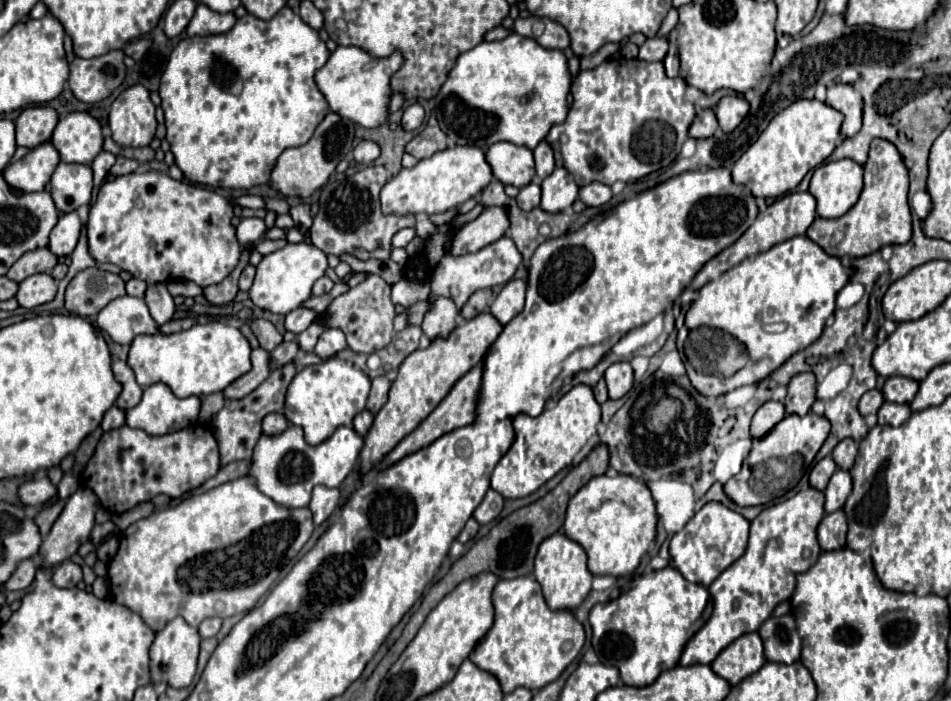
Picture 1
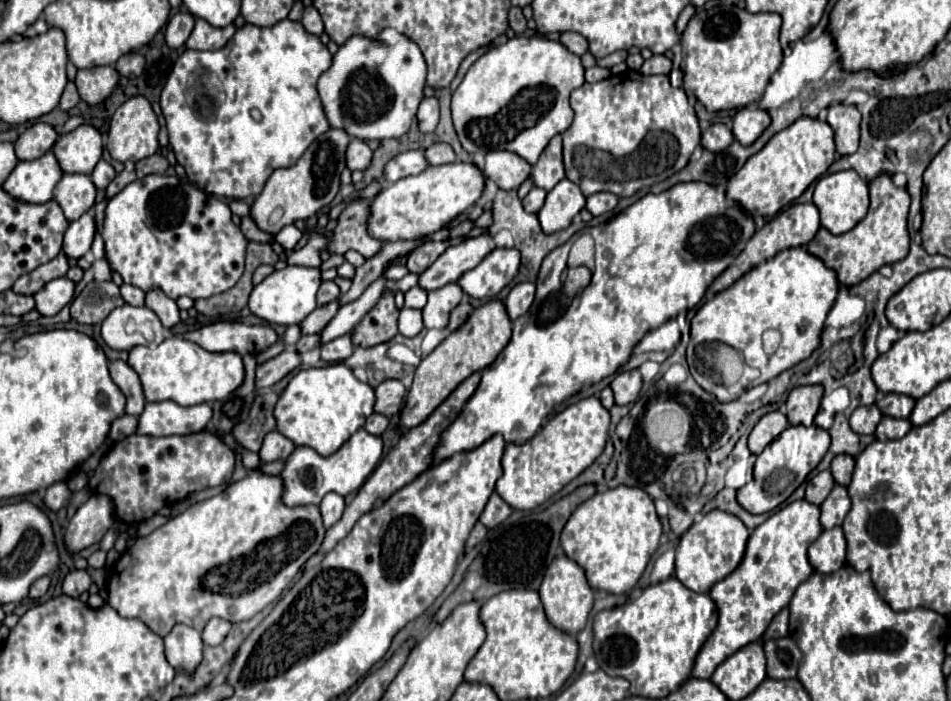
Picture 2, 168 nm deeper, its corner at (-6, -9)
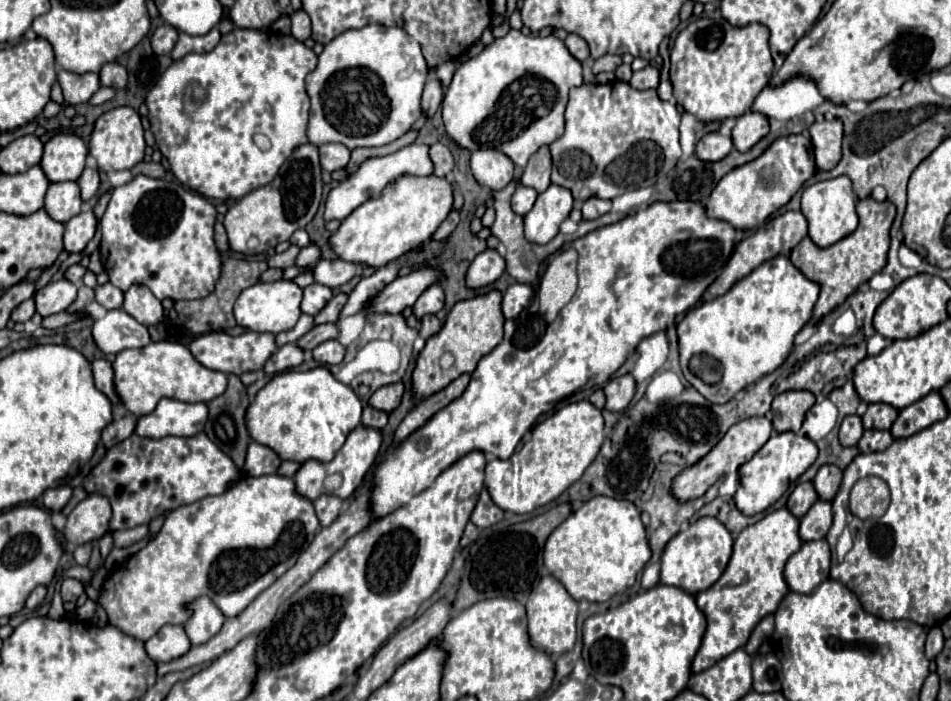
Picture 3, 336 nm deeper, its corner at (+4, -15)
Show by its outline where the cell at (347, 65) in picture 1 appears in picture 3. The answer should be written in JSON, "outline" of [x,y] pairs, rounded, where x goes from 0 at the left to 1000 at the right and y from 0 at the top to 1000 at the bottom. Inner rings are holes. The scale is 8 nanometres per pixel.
{"outline":[[[385,36],[381,41],[368,41],[349,56],[339,78],[334,96],[322,110],[322,130],[326,136],[326,173],[324,198],[330,207],[360,204],[366,213],[374,210],[397,210],[423,195],[433,175],[444,164],[442,138],[450,110],[450,96],[444,81],[442,64],[421,39]]]}

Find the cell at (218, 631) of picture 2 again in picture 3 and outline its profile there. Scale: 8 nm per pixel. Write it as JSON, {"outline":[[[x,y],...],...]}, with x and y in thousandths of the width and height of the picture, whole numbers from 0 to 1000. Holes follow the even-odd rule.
{"outline":[[[219,852],[206,854],[200,863],[200,869],[202,869],[202,880],[193,892],[193,897],[202,920],[215,920],[219,917],[219,912],[223,912],[231,900],[238,883]]]}

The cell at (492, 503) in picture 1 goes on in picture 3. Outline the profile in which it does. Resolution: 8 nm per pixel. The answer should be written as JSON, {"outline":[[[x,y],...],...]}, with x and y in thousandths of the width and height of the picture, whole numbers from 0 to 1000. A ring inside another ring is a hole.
{"outline":[[[509,698],[509,700],[505,703],[503,720],[501,720],[494,743],[496,743],[503,755],[511,755],[511,752],[517,752],[517,749],[522,749],[524,743],[528,743],[528,738],[530,738],[530,729],[517,718],[513,700]]]}

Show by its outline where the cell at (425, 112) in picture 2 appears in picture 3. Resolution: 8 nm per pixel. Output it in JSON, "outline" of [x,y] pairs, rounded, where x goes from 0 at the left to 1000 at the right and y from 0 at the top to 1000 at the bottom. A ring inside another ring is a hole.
{"outline":[[[452,110],[452,116],[448,118],[448,124],[446,124],[446,133],[444,133],[444,161],[452,170],[458,158],[461,158],[461,153],[463,153],[463,147],[465,147],[465,124],[463,124],[463,118],[456,113],[456,110]]]}

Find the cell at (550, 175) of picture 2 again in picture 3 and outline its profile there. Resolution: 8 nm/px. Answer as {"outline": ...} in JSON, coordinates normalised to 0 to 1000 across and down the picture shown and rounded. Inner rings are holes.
{"outline":[[[568,210],[555,230],[551,250],[549,250],[549,264],[559,267],[566,275],[574,272],[578,264],[578,241],[580,241],[580,227],[576,210]]]}

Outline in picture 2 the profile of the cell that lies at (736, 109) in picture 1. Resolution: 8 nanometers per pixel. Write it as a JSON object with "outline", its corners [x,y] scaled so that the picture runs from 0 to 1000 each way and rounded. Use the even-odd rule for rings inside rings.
{"outline":[[[787,150],[774,161],[770,190],[780,207],[791,207],[808,178],[810,178],[808,158],[801,158],[797,150]]]}

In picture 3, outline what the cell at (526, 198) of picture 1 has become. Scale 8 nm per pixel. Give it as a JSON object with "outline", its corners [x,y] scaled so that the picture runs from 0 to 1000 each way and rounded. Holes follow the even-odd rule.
{"outline":[[[545,264],[543,275],[538,281],[538,298],[540,298],[540,304],[545,304],[545,307],[551,310],[562,295],[564,281],[566,281],[566,275],[562,270],[551,267],[551,264]]]}

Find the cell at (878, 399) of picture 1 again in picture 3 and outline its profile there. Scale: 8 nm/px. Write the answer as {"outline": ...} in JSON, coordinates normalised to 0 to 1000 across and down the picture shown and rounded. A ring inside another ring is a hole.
{"outline":[[[892,592],[885,606],[883,606],[883,632],[887,638],[894,638],[894,635],[900,635],[904,629],[904,621],[909,618],[909,609],[906,609],[906,598],[902,592]]]}

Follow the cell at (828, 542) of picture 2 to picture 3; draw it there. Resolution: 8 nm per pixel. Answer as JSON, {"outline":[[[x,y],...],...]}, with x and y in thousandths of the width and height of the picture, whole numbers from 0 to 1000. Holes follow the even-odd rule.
{"outline":[[[869,769],[848,772],[841,786],[835,789],[824,812],[831,843],[852,846],[866,826],[873,823],[873,780]]]}

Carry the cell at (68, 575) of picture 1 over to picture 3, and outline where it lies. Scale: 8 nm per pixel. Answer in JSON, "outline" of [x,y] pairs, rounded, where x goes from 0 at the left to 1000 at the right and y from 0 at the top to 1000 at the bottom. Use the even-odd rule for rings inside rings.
{"outline":[[[67,826],[65,840],[63,840],[63,849],[65,849],[67,857],[80,857],[86,846],[88,846],[88,837],[86,837],[84,829],[80,829],[80,826]]]}

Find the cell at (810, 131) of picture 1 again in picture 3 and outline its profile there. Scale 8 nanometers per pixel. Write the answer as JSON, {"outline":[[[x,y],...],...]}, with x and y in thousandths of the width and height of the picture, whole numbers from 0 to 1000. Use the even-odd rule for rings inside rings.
{"outline":[[[848,193],[818,195],[799,224],[770,241],[751,267],[742,292],[744,310],[761,312],[774,327],[793,327],[801,321],[814,301],[824,295],[833,278],[858,247],[854,224],[854,201]]]}

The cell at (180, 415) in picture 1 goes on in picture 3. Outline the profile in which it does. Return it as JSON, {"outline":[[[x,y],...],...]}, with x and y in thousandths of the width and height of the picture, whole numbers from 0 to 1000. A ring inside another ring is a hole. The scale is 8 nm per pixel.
{"outline":[[[168,569],[160,589],[145,595],[141,618],[160,626],[170,626],[177,621],[202,623],[215,612],[217,598],[217,575],[191,575],[185,569]]]}

